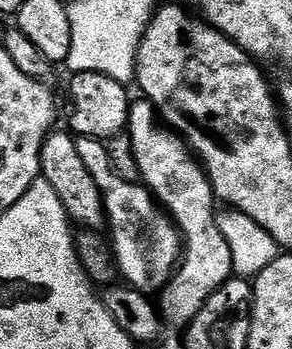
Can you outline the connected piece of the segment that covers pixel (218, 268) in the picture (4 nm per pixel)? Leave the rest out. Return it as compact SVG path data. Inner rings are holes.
M136 98L131 104L131 112L127 118L127 130L125 132L133 141L133 157L137 157L137 169L142 186L151 192L155 202L171 216L175 227L181 236L181 262L175 268L175 274L161 292L161 314L164 324L168 328L179 327L185 329L201 313L205 301L225 285L225 281L233 278L235 266L233 265L233 253L229 253L229 245L225 241L221 229L217 229L217 200L207 170L195 157L194 151L187 145L187 140L180 132L172 129L161 118L160 112L154 104L148 103L146 98Z

